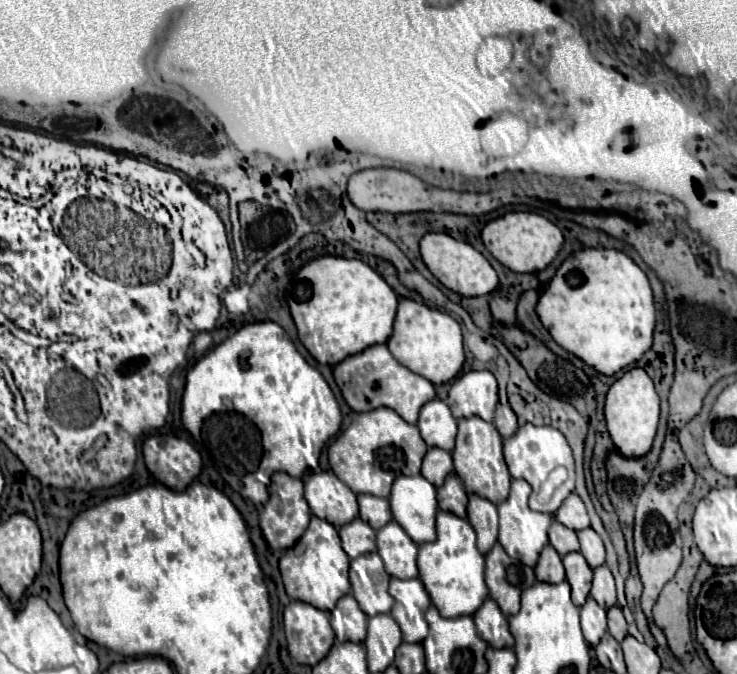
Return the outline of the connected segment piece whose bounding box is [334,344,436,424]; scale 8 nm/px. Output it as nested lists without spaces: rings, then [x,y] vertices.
[[[386,344],[370,346],[364,352],[342,360],[340,364],[334,366],[334,378],[340,390],[344,392],[344,400],[354,412],[370,412],[370,410],[386,406],[386,408],[396,410],[404,420],[408,420],[408,424],[416,424],[420,408],[428,400],[436,398],[434,384],[426,380],[424,376],[412,372],[410,368],[402,366],[390,354]]]

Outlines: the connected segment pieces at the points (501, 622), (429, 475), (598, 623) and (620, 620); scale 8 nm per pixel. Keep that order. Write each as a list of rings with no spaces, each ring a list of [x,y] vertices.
[[[486,598],[484,604],[474,612],[474,622],[480,638],[486,640],[492,648],[514,648],[508,620],[492,598]]]
[[[428,448],[424,456],[424,464],[422,464],[422,476],[430,484],[440,488],[440,484],[444,484],[446,476],[452,472],[454,472],[454,464],[452,464],[450,452],[440,450],[440,448]]]
[[[588,598],[586,604],[580,608],[580,624],[586,642],[596,646],[606,634],[606,610],[602,610],[594,598]]]
[[[612,606],[612,608],[608,610],[608,632],[610,632],[618,642],[622,642],[622,640],[626,638],[626,634],[628,634],[628,624],[626,624],[624,614],[622,614],[622,610],[620,610],[618,606]]]

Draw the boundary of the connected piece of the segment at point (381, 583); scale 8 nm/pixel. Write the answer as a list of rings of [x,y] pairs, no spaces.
[[[376,552],[350,560],[350,582],[352,596],[358,600],[366,616],[390,612],[394,602],[388,594],[390,576],[386,574],[384,564]]]

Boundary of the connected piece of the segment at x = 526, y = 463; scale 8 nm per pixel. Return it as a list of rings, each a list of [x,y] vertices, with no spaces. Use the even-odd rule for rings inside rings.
[[[524,424],[516,430],[514,436],[504,440],[504,458],[510,470],[512,478],[522,478],[532,486],[530,494],[530,508],[538,512],[554,514],[556,508],[574,492],[574,458],[568,442],[564,440],[562,432],[556,432],[556,428],[544,428],[534,424]],[[562,470],[566,476],[556,476],[556,472]]]

